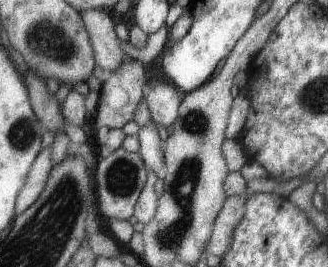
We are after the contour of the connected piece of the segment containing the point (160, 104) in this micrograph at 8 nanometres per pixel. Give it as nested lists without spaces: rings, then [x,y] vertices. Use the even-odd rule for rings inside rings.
[[[161,71],[158,72],[146,87],[145,97],[148,111],[154,123],[164,128],[171,128],[179,118],[179,107],[184,93],[171,82],[164,80]]]

